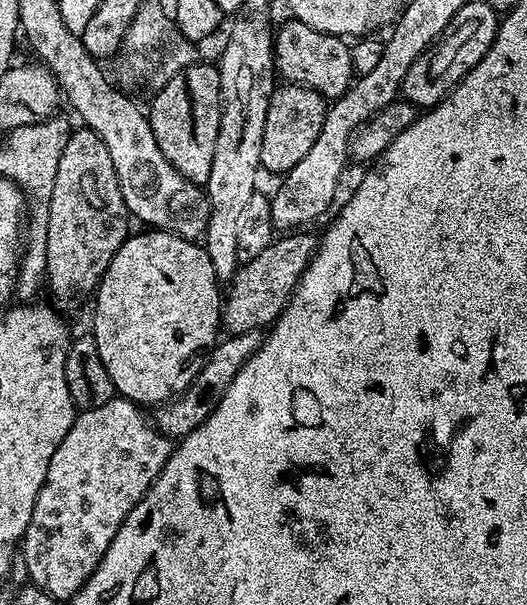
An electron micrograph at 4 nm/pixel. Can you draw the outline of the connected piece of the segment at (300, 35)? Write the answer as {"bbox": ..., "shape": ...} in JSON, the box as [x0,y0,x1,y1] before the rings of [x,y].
{"bbox":[274,18,354,102],"shape":[[[288,18],[275,33],[274,68],[287,83],[306,86],[329,102],[338,99],[354,83],[351,47],[341,37],[314,30],[295,18]]]}

